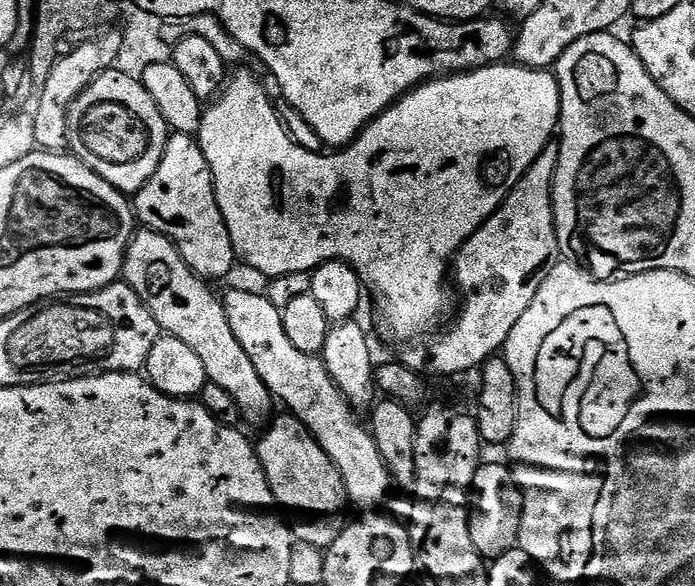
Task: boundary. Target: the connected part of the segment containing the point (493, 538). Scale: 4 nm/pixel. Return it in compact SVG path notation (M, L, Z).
M481 463L472 483L474 495L470 500L468 518L470 538L474 538L474 546L478 550L478 554L488 562L497 560L511 548L517 547L520 539L520 519L524 513L524 494L516 485L513 469L507 463L504 464Z

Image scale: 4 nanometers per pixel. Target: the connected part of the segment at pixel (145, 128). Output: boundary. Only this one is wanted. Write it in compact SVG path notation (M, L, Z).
M121 70L97 76L68 108L68 148L94 174L106 178L110 186L125 194L135 194L150 182L170 135L154 98L143 83Z

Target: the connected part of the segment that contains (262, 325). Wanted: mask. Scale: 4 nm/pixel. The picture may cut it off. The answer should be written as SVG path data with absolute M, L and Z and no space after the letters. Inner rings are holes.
M229 288L223 293L222 299L230 330L234 330L234 338L242 342L242 350L250 354L254 370L258 370L262 382L266 382L273 397L279 403L281 400L288 407L285 409L312 431L312 437L336 463L344 479L349 501L353 505L356 503L360 510L372 510L380 506L387 498L388 491L393 491L392 475L371 431L356 421L357 413L349 406L342 390L338 390L334 378L330 378L323 359L319 355L311 356L298 350L298 346L290 342L284 329L281 309L273 306L267 296Z

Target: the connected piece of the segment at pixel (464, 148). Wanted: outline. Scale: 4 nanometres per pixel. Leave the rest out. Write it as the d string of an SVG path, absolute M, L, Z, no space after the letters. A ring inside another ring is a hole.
M501 62L485 68L476 68L472 72L433 78L421 84L419 88L413 88L396 103L391 104L382 115L376 117L343 150L335 154L321 154L302 150L302 146L292 141L284 128L277 105L275 103L272 105L272 100L264 93L263 86L250 73L240 72L233 80L231 77L219 95L204 108L198 139L202 146L202 154L206 154L206 162L212 171L216 201L222 210L226 230L230 230L230 242L243 263L273 278L287 272L311 272L319 264L341 260L356 271L361 285L367 291L368 288L372 291L372 296L376 299L376 308L380 311L389 334L397 336L400 340L416 340L419 336L427 337L435 333L445 323L444 315L448 312L448 288L450 292L450 261L455 257L456 251L500 209L500 204L510 194L512 187L523 178L526 170L530 170L534 158L542 154L546 145L553 143L559 123L560 83L555 75L548 70L525 68L523 64L515 62Z

